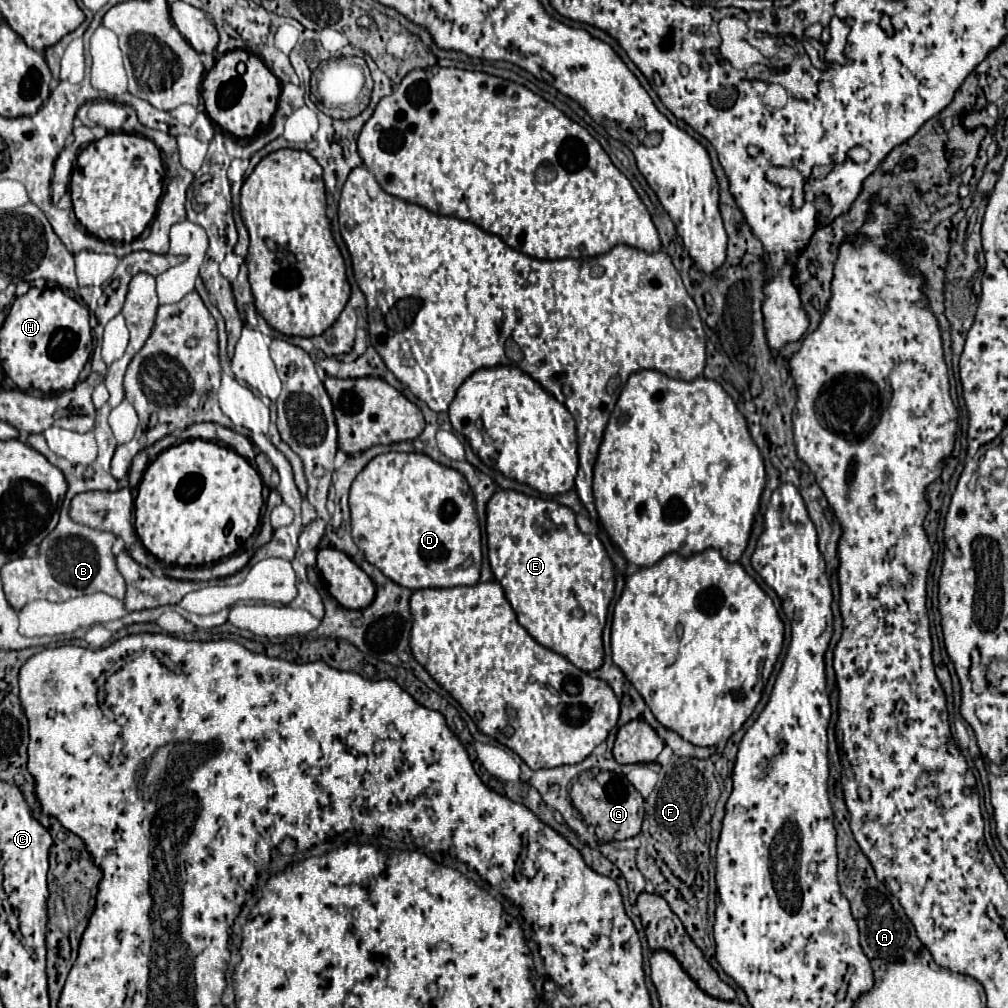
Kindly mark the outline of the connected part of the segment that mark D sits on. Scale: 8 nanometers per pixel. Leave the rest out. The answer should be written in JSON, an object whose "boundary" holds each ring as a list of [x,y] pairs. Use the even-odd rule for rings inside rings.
{"boundary":[[[386,453],[374,457],[354,479],[350,489],[352,537],[362,549],[366,561],[376,565],[394,583],[416,589],[444,589],[458,585],[476,585],[480,579],[482,543],[480,525],[474,507],[474,495],[466,479],[424,453]]]}

